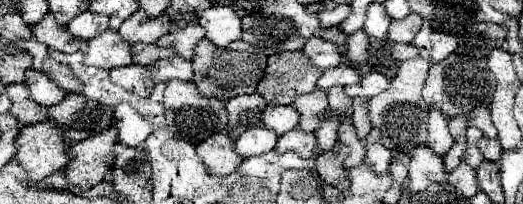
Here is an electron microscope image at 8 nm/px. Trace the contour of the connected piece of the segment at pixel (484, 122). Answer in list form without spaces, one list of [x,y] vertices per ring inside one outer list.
[[[474,108],[468,116],[468,126],[474,126],[484,132],[488,138],[496,138],[496,128],[490,120],[490,110],[488,108]]]

